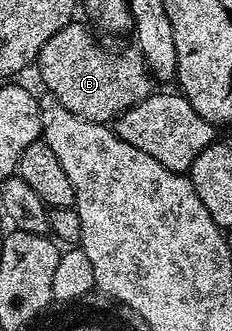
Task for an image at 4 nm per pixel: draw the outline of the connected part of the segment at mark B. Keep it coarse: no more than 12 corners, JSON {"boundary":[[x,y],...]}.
{"boundary":[[86,22],[45,41],[39,75],[58,106],[110,124],[152,94],[138,47]]}

